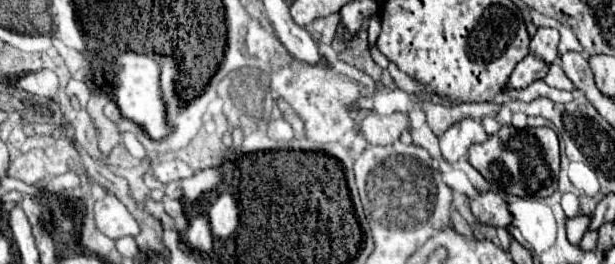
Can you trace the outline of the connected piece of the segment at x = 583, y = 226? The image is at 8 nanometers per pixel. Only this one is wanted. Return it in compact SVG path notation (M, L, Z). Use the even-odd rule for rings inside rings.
M578 215L578 217L568 219L568 223L566 223L568 241L572 245L578 245L580 239L582 239L582 235L588 231L588 225L590 225L590 217L586 217L586 215Z

